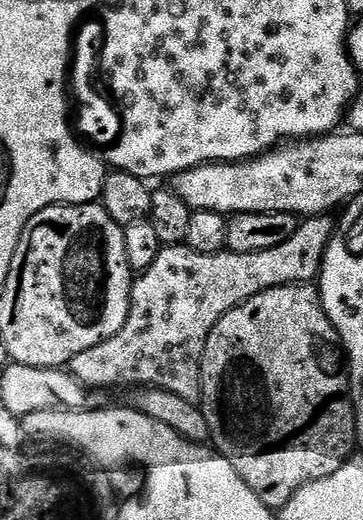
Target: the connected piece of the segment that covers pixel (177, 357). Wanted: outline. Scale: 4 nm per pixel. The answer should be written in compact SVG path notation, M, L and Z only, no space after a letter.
M328 214L305 217L297 225L290 240L282 240L278 248L266 248L266 252L203 254L194 252L183 244L161 248L158 260L154 260L150 268L135 275L126 324L122 324L122 328L118 328L118 332L110 336L110 340L86 352L78 352L78 356L74 356L74 360L68 362L68 373L73 374L83 386L96 392L112 390L115 386L155 388L173 393L187 402L199 403L200 358L204 355L208 333L214 328L214 324L218 324L218 320L222 320L226 312L258 296L258 292L266 292L279 286L315 283L328 241L334 236L330 219Z

